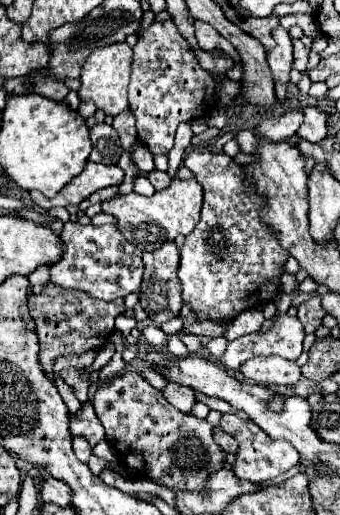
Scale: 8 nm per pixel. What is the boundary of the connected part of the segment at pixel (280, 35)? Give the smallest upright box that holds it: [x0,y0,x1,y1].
[267,26,293,100]

